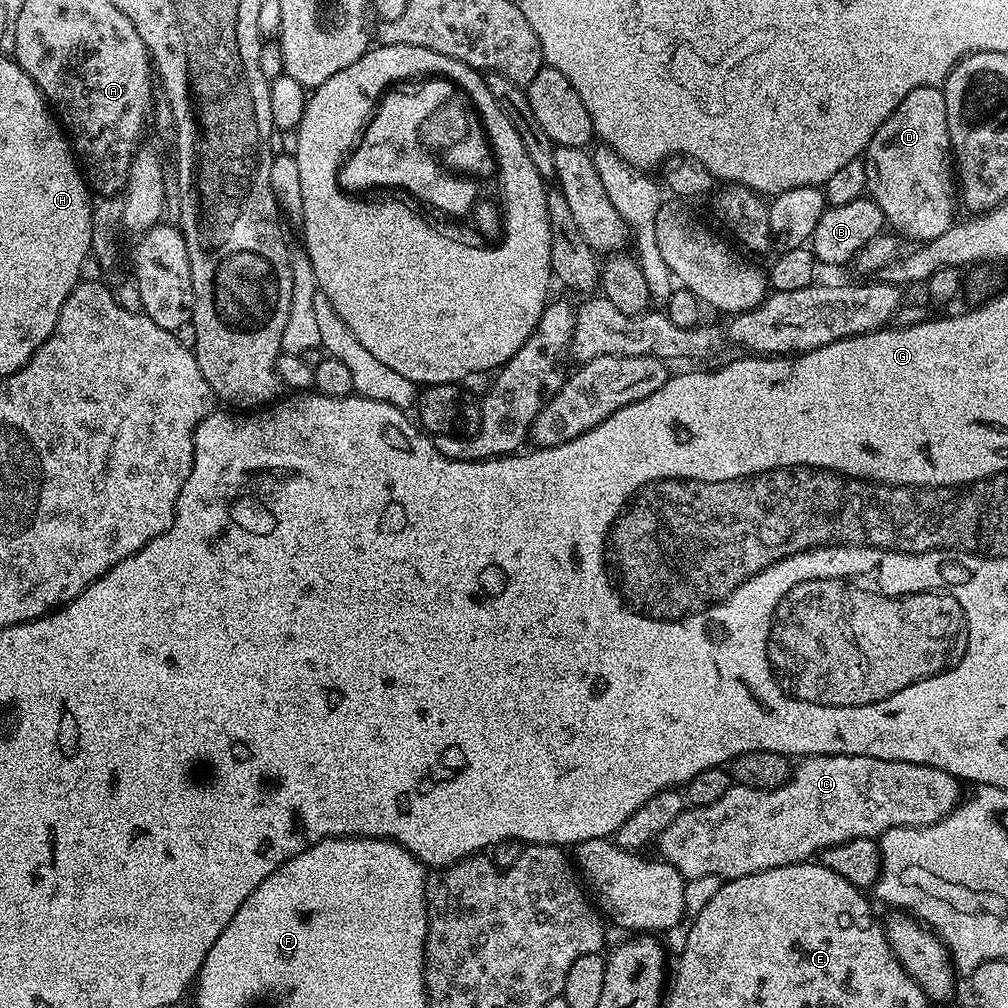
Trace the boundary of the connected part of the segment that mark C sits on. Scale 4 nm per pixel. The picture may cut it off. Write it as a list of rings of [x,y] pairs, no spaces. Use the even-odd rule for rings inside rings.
[[[805,756],[793,767],[791,780],[788,780],[782,786],[771,788],[768,792],[733,783],[732,788],[726,790],[726,794],[722,794],[722,798],[718,798],[718,802],[714,802],[711,806],[702,806],[701,808],[685,807],[684,812],[678,814],[678,818],[674,818],[674,822],[670,822],[670,826],[666,826],[666,830],[662,830],[658,841],[658,847],[660,847],[661,852],[659,855],[669,864],[673,864],[680,871],[681,875],[688,880],[706,878],[707,876],[718,876],[721,881],[742,878],[746,874],[758,874],[762,870],[774,870],[778,866],[803,864],[819,857],[820,853],[827,850],[830,846],[838,846],[842,842],[850,842],[854,838],[876,840],[883,836],[886,830],[891,828],[925,828],[930,826],[934,822],[946,818],[954,811],[956,805],[962,799],[960,788],[962,788],[961,781],[957,780],[955,776],[938,770],[934,766],[922,766],[921,764],[911,764],[910,762],[894,762],[893,760],[870,758],[869,756]]]

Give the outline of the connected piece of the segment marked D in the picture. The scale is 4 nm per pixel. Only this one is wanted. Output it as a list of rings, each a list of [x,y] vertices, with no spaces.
[[[939,87],[910,90],[910,94],[906,94],[906,98],[892,109],[890,118],[878,126],[874,138],[870,138],[868,143],[866,178],[867,195],[883,210],[887,223],[891,227],[893,224],[901,237],[909,236],[916,240],[912,242],[923,242],[946,234],[958,216],[958,180],[954,175],[952,143],[946,122],[946,98]]]

